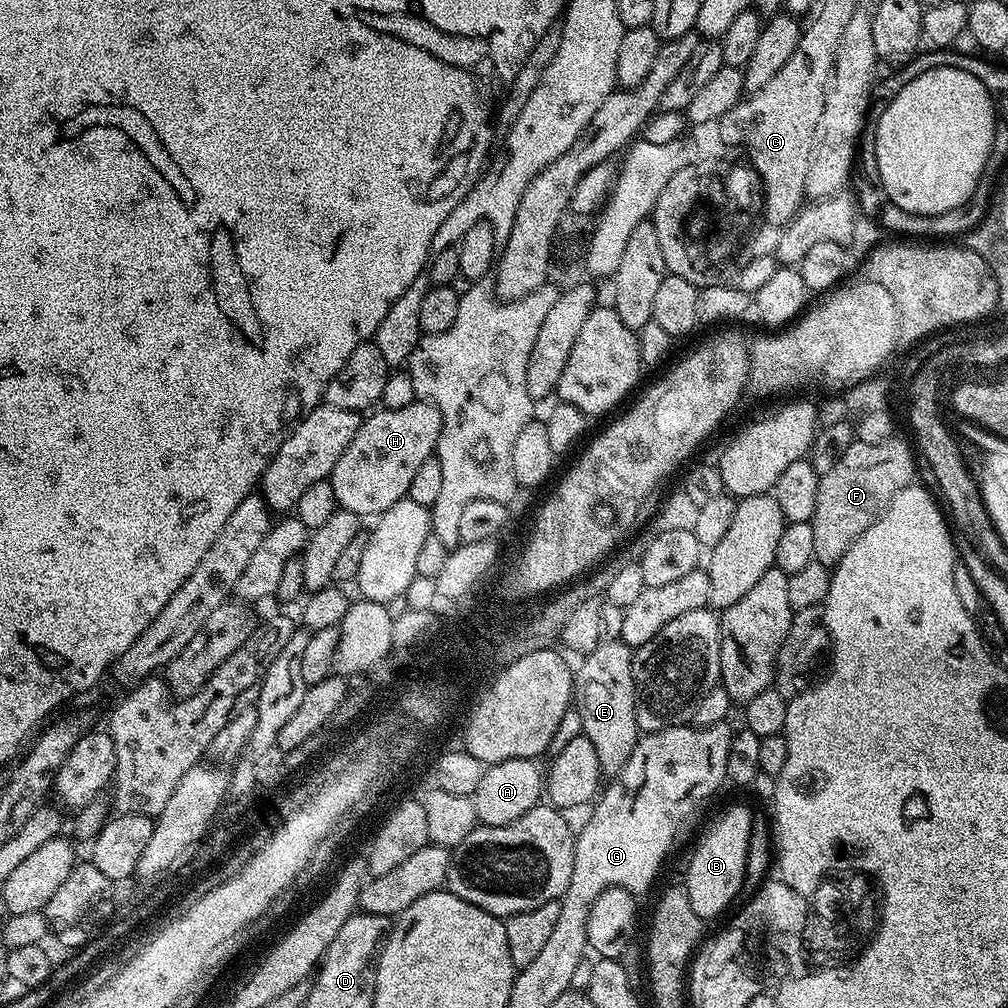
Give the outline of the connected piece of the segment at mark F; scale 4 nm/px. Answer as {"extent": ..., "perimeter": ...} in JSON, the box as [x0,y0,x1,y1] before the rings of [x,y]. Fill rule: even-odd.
{"extent":[810,438,917,566],"perimeter":[[[893,438],[886,442],[862,442],[853,439],[852,444],[834,462],[834,467],[826,470],[826,474],[820,476],[818,482],[818,502],[814,502],[814,514],[810,521],[814,530],[814,554],[819,564],[835,566],[840,563],[846,550],[854,546],[854,542],[876,520],[877,516],[887,508],[888,504],[908,484],[913,483],[917,475],[917,461],[914,459],[913,449],[904,440]]]}

